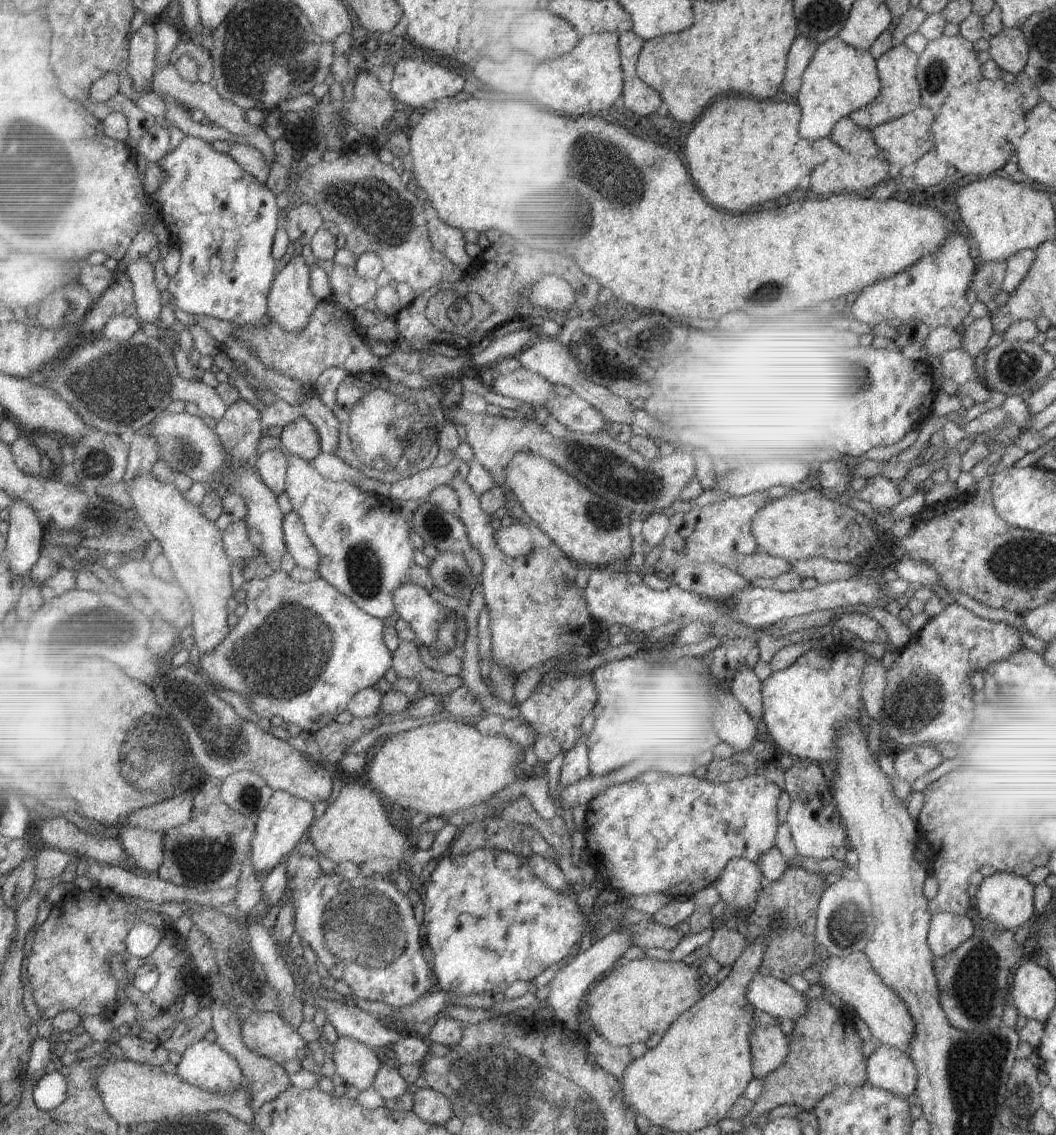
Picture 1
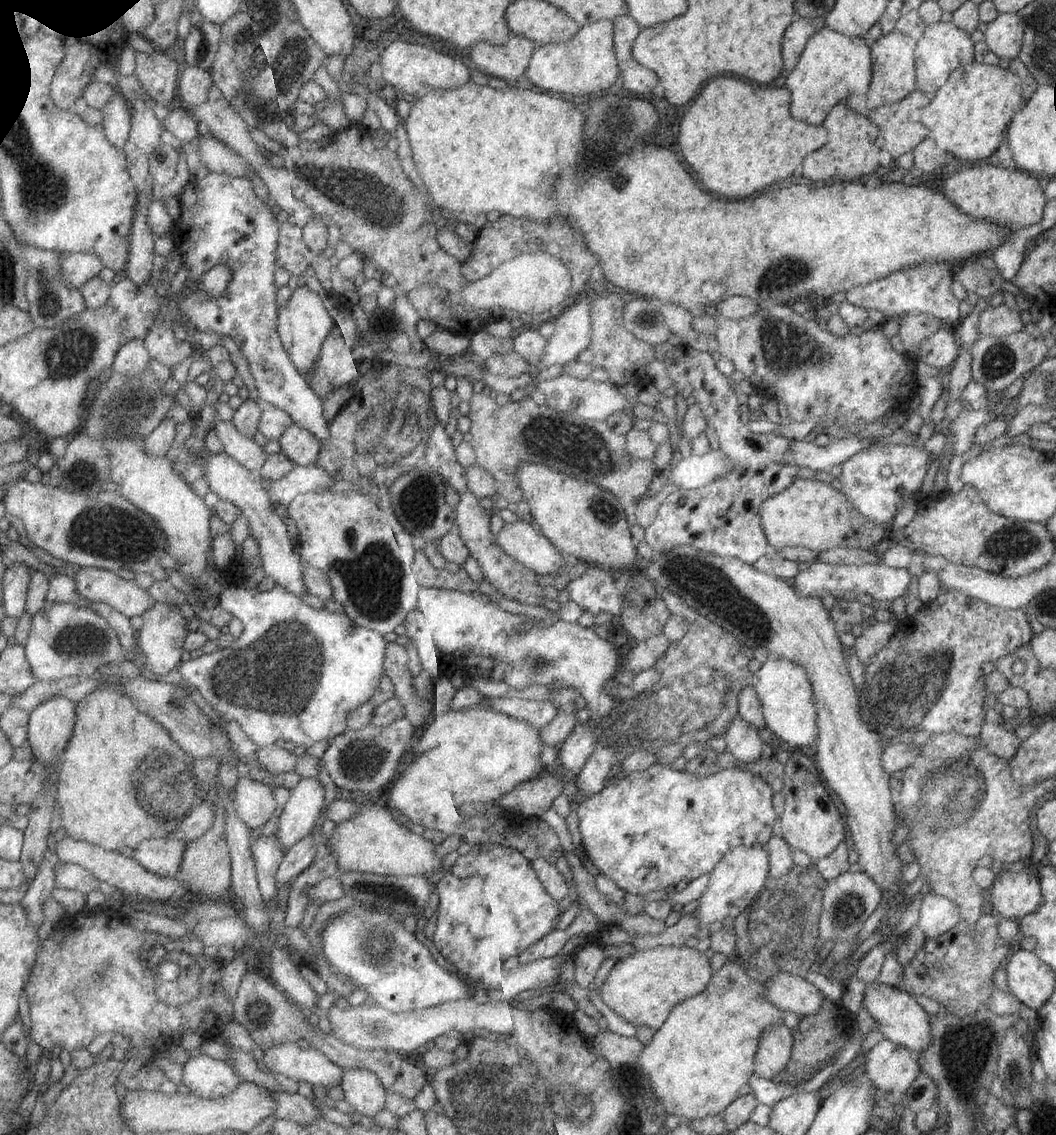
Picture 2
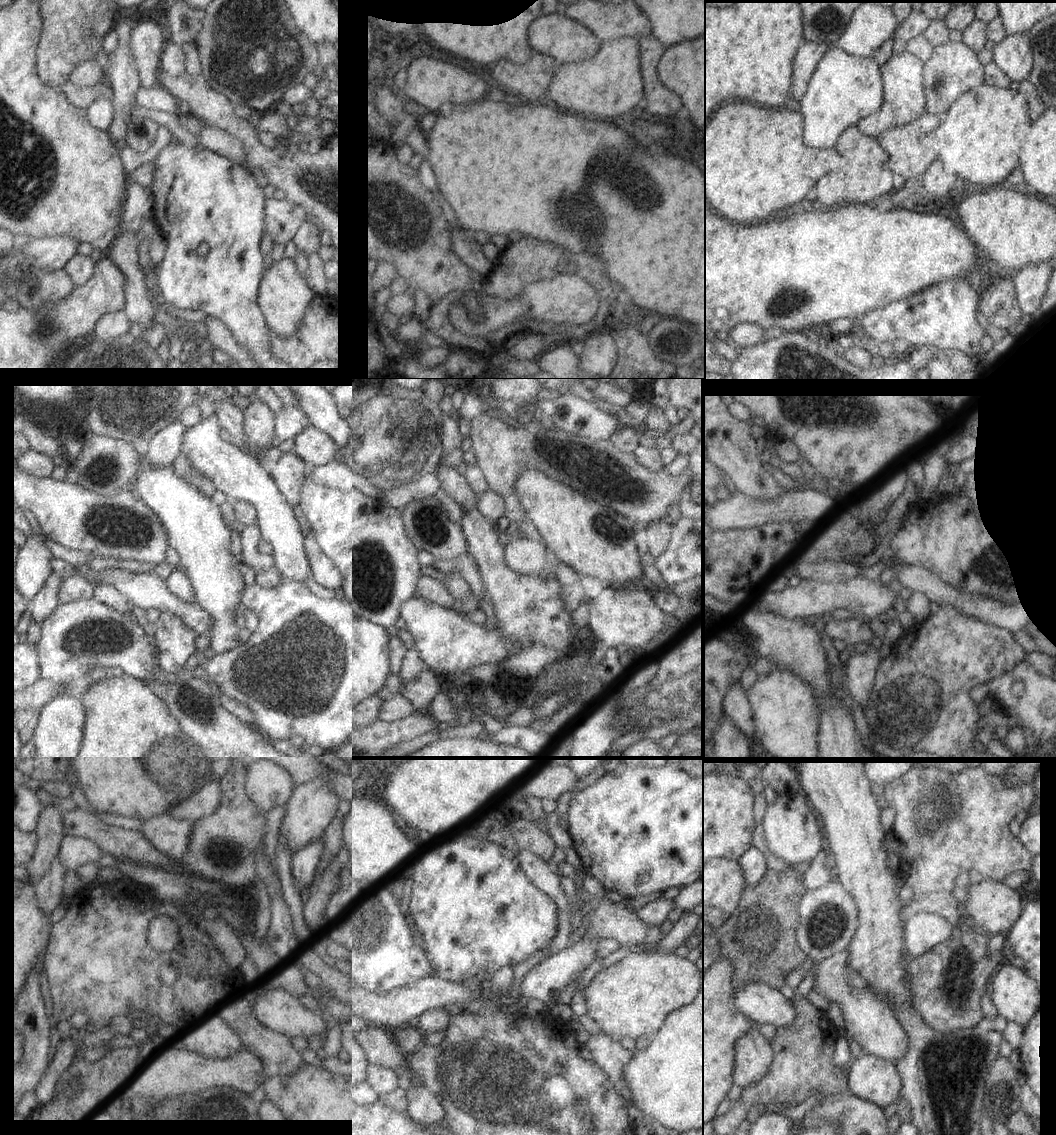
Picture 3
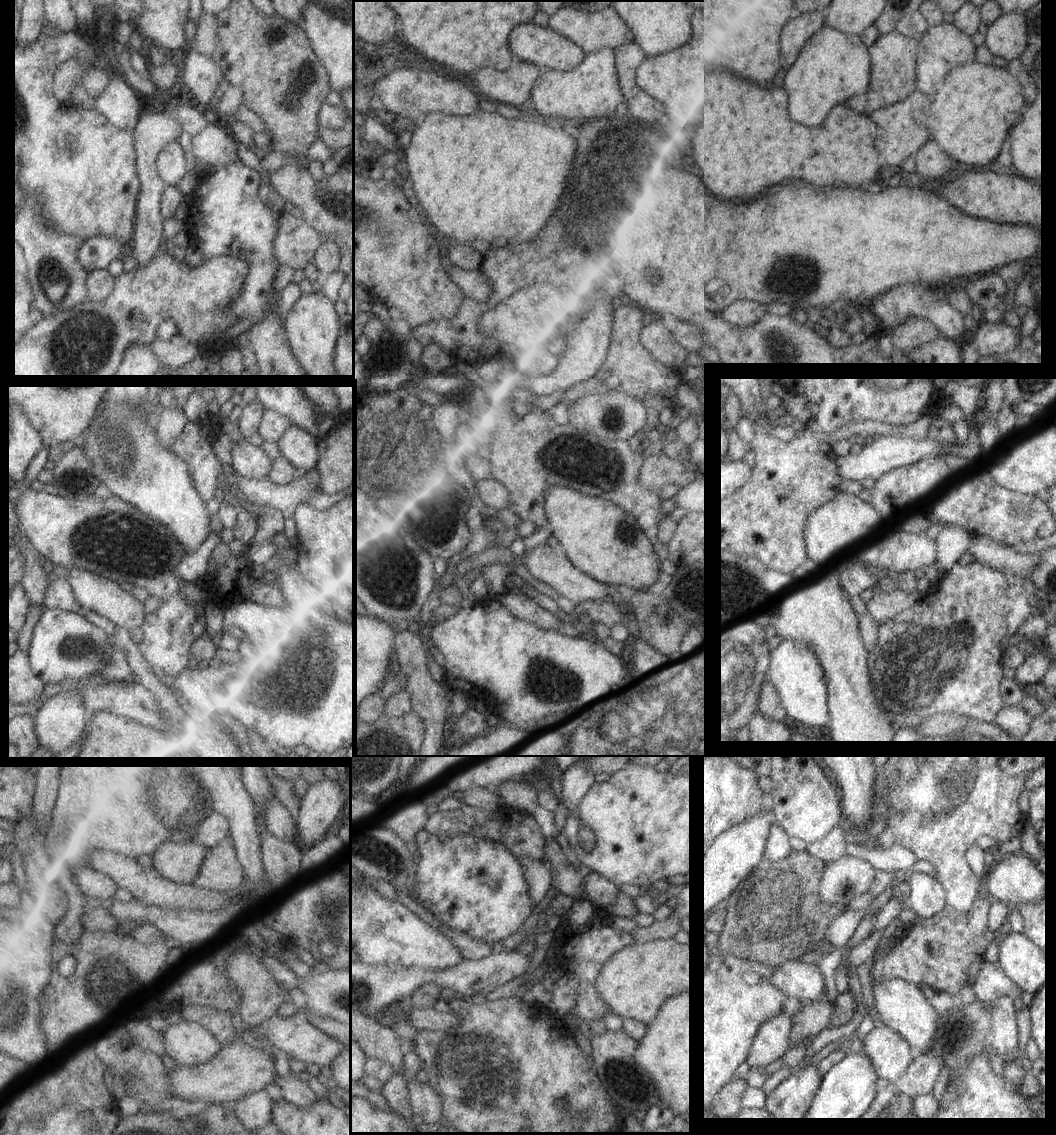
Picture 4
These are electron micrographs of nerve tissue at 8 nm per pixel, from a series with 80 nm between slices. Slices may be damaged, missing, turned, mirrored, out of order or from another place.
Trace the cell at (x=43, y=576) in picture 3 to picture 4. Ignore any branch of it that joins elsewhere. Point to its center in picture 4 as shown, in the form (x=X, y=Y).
(x=17, y=607)

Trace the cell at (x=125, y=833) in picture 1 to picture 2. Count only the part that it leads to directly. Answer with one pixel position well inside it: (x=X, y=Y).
(x=161, y=856)

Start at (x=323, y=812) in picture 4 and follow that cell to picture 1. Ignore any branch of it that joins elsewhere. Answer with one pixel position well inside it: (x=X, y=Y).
(x=278, y=828)

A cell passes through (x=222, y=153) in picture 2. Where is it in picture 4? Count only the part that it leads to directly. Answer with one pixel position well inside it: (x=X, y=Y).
(x=214, y=146)

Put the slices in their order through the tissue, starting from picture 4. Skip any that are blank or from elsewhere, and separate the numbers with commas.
4, 2, 3, 1

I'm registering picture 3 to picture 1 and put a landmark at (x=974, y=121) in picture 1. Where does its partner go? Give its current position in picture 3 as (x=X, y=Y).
(x=980, y=129)

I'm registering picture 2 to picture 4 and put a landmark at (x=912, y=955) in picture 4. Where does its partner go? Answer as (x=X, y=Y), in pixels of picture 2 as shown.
(x=918, y=973)

